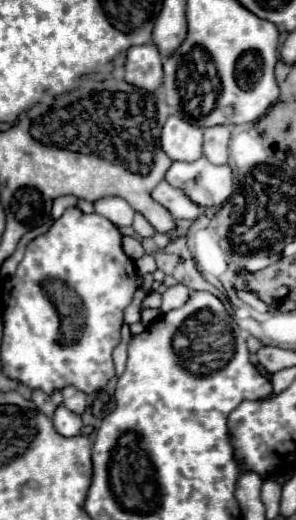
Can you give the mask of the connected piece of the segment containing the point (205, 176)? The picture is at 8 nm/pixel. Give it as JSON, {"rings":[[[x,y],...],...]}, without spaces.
{"rings":[[[204,156],[196,162],[174,162],[166,172],[166,180],[182,188],[198,206],[220,206],[232,194],[230,166],[210,164]]]}

